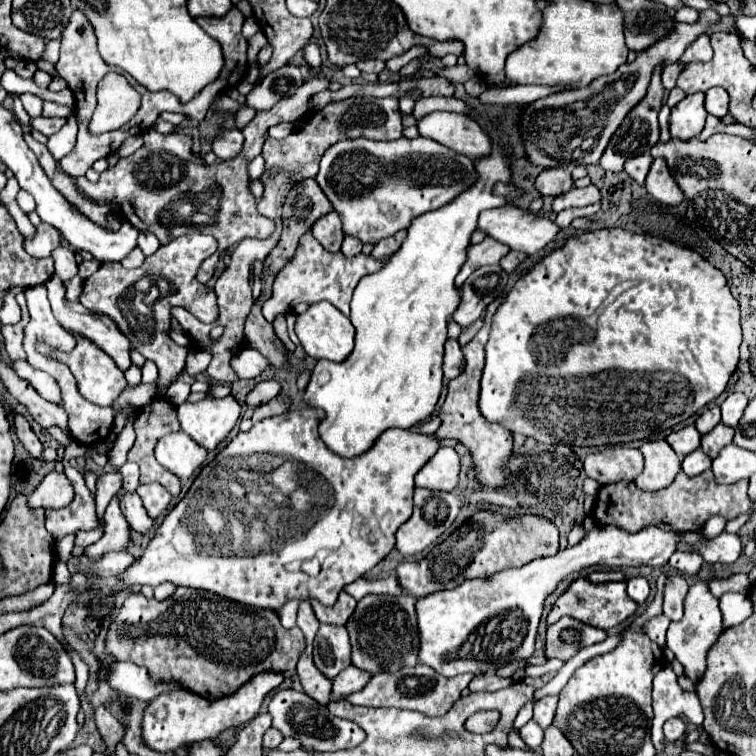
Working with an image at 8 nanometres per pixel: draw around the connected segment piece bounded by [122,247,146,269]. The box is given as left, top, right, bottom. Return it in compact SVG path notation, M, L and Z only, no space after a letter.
M136 247L136 249L132 249L132 253L130 253L130 255L126 255L126 257L122 259L122 265L124 265L124 267L128 267L128 269L134 269L134 267L138 267L144 259L146 259L146 257L144 257L144 255L142 255L142 251Z

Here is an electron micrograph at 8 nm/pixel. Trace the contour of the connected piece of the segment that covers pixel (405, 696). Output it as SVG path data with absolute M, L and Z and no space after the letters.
M414 665L400 669L398 673L378 673L368 681L364 689L350 693L350 697L346 699L354 705L364 705L364 707L398 707L398 709L420 711L428 717L438 717L448 713L448 709L452 709L452 705L460 699L462 689L466 689L468 683L472 681L472 677L474 675L458 675L446 679L428 665Z

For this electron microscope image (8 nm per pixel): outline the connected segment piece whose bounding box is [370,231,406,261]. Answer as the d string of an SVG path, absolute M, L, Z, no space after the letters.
M400 231L400 233L396 233L394 237L388 237L388 239L382 239L380 243L376 243L374 247L372 247L372 257L374 259L378 259L378 261L382 261L382 259L386 259L388 255L392 255L400 245L402 245L402 241L404 241L404 237L406 237L406 231Z

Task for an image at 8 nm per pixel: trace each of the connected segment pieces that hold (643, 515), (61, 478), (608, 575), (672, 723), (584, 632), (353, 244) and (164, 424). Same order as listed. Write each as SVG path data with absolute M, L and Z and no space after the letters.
M704 471L696 477L688 477L686 473L678 473L674 483L660 491L642 491L634 483L618 481L610 485L602 485L598 489L596 505L594 505L594 521L598 525L618 525L630 533L646 527L658 525L676 533L698 531L712 515L722 515L726 519L736 519L746 513L752 505L748 499L748 481L738 481L734 485L720 485L714 481L710 471Z
M52 471L42 479L42 483L34 489L34 493L28 495L28 505L32 509L38 509L38 507L60 509L60 507L66 507L72 501L72 497L74 497L74 489L68 477L64 473Z
M594 571L588 575L588 579L592 583L606 583L606 581L624 581L624 573L622 571Z
M674 717L674 719L670 719L670 721L664 723L666 741L678 741L678 739L682 739L684 731L686 731L686 723L680 717Z
M562 617L558 623L550 625L548 631L546 631L546 643L560 643L566 649L564 659L570 659L582 647L600 643L606 637L608 637L606 631L584 625L584 623L576 621L576 619L572 619L572 617Z
M346 237L340 251L342 251L344 257L354 257L354 255L358 255L362 251L362 243L354 241L354 237Z
M154 397L146 407L140 409L134 429L136 429L136 443L128 451L128 461L136 461L140 465L140 483L160 483L176 497L180 493L180 479L174 473L170 473L168 469L164 469L154 457L154 447L156 447L158 439L168 433L180 431L180 423L176 419L176 409L170 405L170 401L166 397Z

